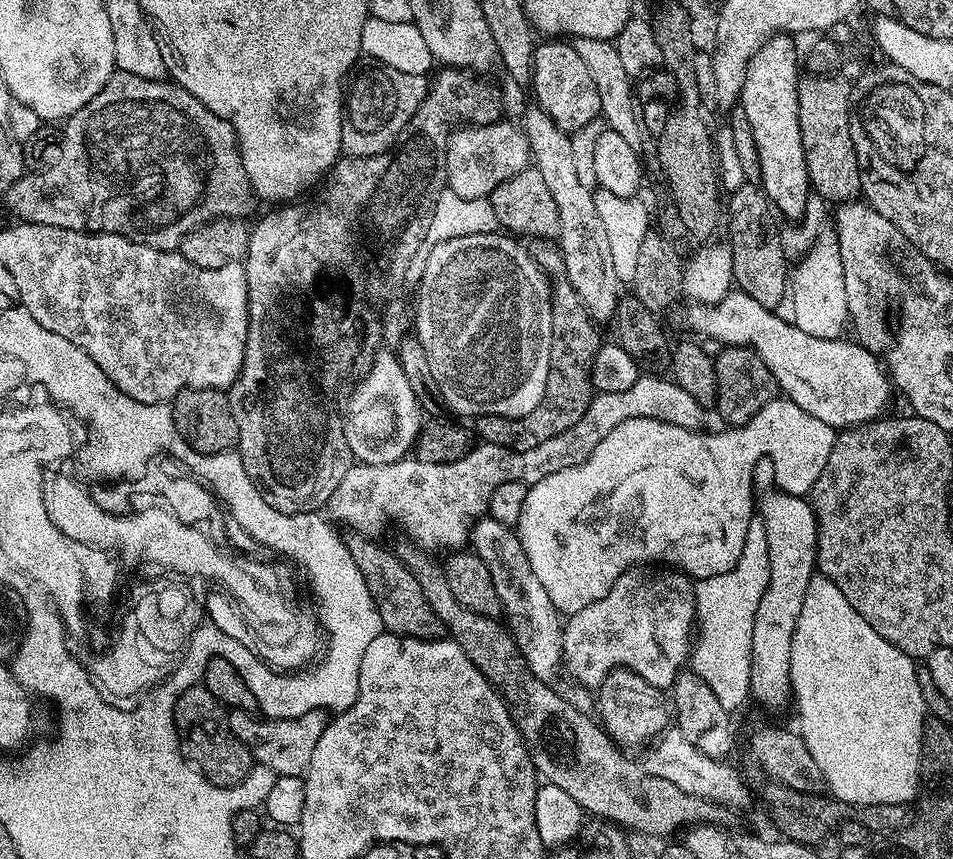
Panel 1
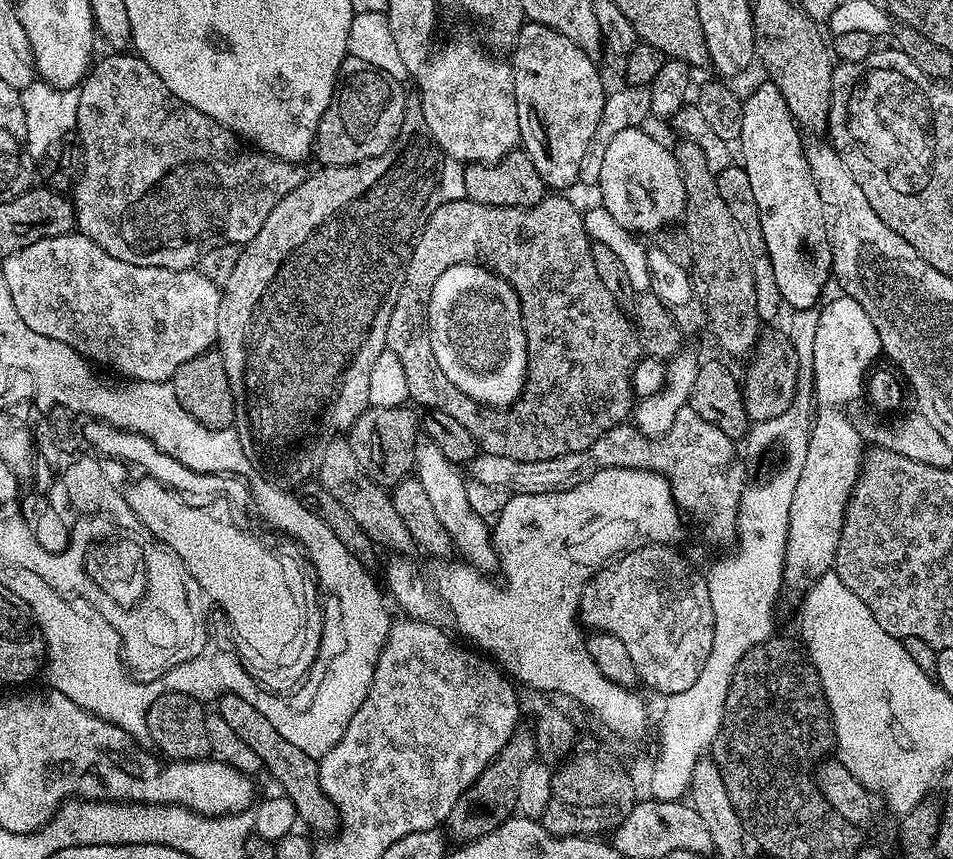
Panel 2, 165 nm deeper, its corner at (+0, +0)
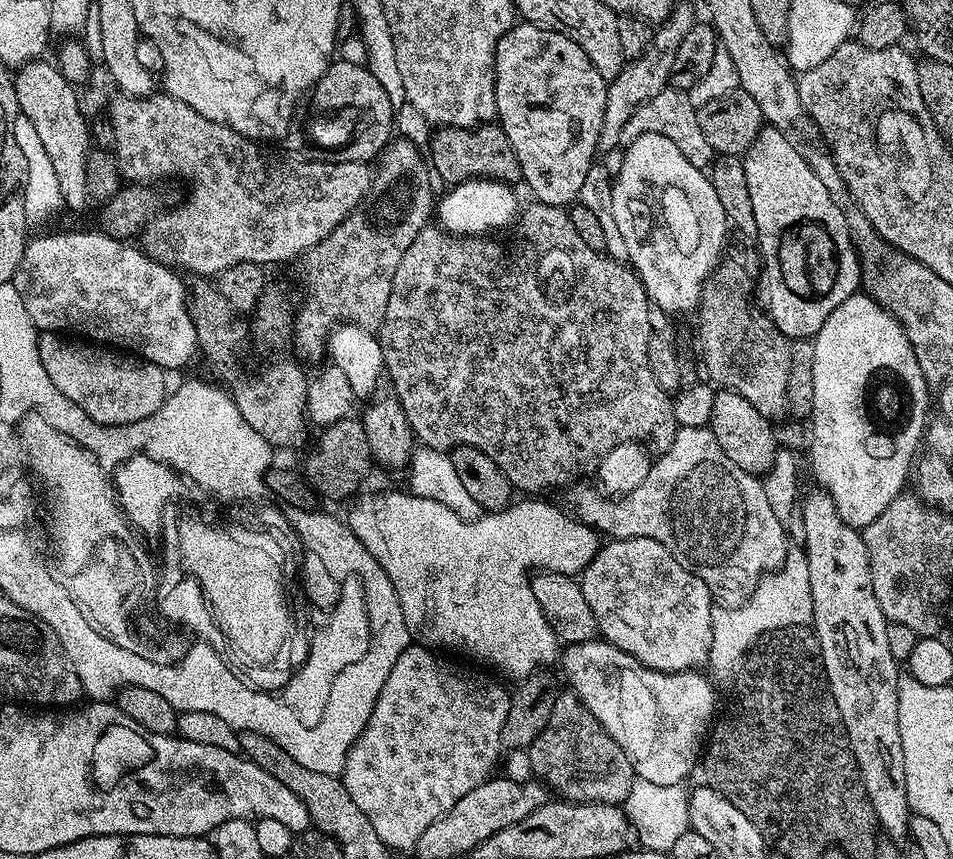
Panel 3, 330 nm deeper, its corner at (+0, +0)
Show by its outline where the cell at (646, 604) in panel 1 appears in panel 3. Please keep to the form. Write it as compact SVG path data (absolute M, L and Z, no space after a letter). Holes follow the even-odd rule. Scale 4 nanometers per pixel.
M628 534L625 540L612 540L609 544L607 541L597 552L594 559L584 567L578 581L580 589L586 594L586 602L590 602L590 610L594 610L594 618L596 619L599 635L607 643L618 646L618 650L622 650L626 654L633 656L638 662L642 662L642 666L653 668L659 672L686 672L707 665L710 646L712 645L714 593L712 589L706 586L706 582L702 582L702 578L698 578L693 572L686 570L686 566L682 566L682 562L678 562L678 558L674 558L674 554L670 550L666 550L666 546L662 546L662 542L635 534Z

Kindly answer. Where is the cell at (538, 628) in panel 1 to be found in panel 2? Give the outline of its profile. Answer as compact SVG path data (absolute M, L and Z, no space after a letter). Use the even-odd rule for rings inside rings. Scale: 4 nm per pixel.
M425 439L417 443L416 463L414 465L414 476L422 482L422 487L426 489L426 494L430 497L430 503L442 521L442 526L446 526L446 534L450 534L455 551L461 552L463 559L471 564L473 568L485 574L492 574L497 571L498 561L496 558L496 547L492 544L492 533L489 521L478 518L470 506L468 497L468 484L459 476L457 465L451 464L434 446L434 442Z

